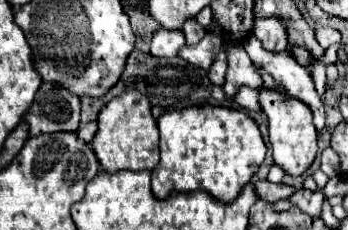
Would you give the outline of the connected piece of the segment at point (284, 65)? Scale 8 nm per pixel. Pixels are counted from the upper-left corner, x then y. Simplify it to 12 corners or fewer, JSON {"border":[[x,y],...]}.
{"border":[[257,38],[243,48],[287,94],[307,104],[313,124],[325,128],[323,102],[291,52],[265,54]]}

